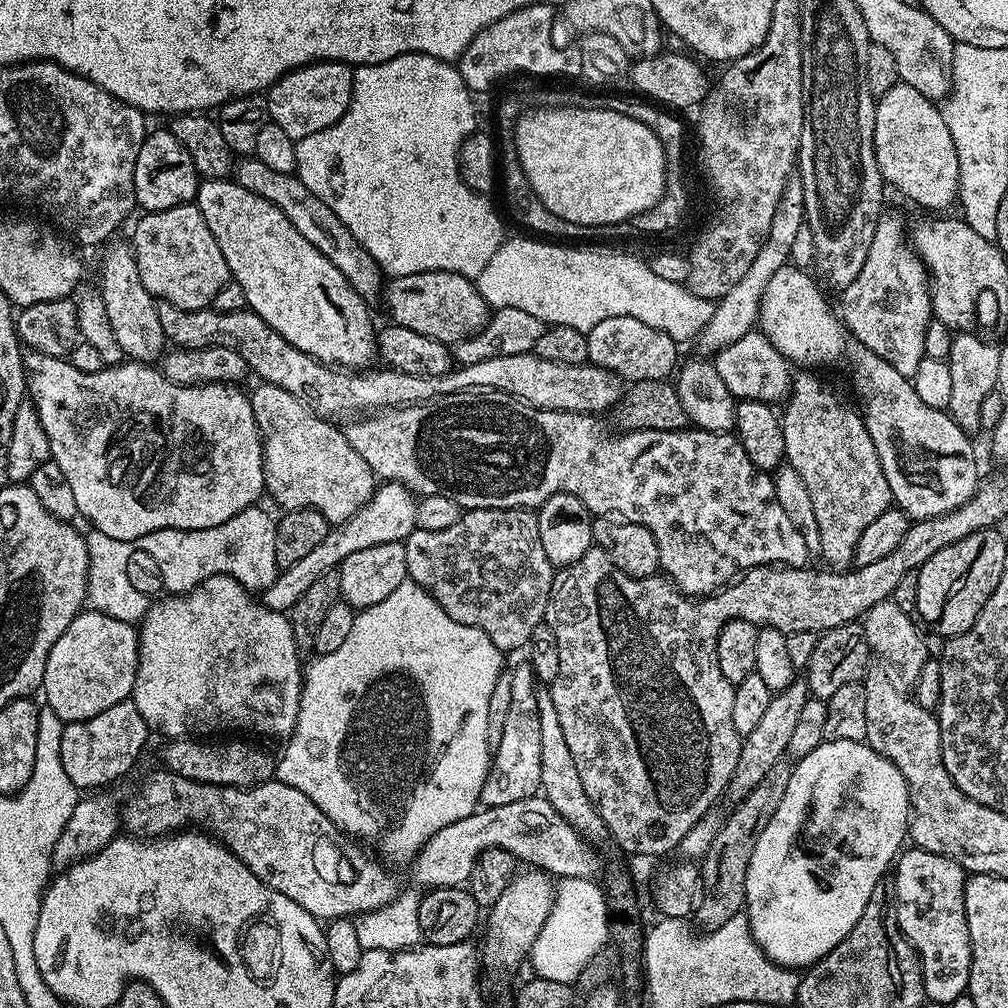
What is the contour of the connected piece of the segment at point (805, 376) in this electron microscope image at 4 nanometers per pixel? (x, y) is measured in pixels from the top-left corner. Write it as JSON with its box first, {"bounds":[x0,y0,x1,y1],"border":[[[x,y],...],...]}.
{"bounds":[780,370,893,566],"border":[[[800,370],[791,377],[790,391],[780,416],[780,429],[784,439],[784,454],[787,463],[802,474],[802,482],[806,490],[810,490],[810,498],[814,502],[814,518],[818,518],[818,538],[822,538],[819,550],[821,557],[833,560],[833,565],[848,566],[856,559],[858,538],[878,514],[882,514],[893,503],[892,491],[886,482],[886,474],[882,474],[882,466],[878,462],[878,450],[874,450],[874,442],[864,425],[855,403],[847,404],[830,385],[819,380],[812,370]]]}

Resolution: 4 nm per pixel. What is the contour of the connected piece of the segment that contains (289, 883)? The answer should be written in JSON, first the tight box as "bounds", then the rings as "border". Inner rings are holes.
{"bounds":[122,771,397,922],"border":[[[163,771],[154,773],[141,786],[137,796],[123,801],[122,824],[129,833],[155,838],[187,829],[189,826],[199,826],[225,844],[263,884],[278,890],[278,894],[286,894],[286,898],[298,902],[302,910],[321,922],[337,920],[343,916],[356,918],[363,913],[385,907],[397,897],[396,880],[387,872],[389,869],[375,855],[368,856],[367,847],[353,842],[347,832],[330,822],[330,818],[326,818],[322,810],[318,810],[318,806],[314,806],[314,802],[310,802],[310,798],[302,794],[302,790],[294,790],[294,786],[286,786],[275,778],[262,784],[224,788],[228,786],[221,786],[216,782],[201,782],[184,774],[173,775],[171,771]]]}

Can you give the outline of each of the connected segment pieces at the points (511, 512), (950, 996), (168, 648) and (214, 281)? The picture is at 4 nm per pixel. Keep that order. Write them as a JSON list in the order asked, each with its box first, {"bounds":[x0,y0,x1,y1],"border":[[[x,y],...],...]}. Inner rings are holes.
[{"bounds":[403,507,554,654],"border":[[[473,507],[471,511],[465,511],[460,520],[454,522],[454,526],[446,526],[446,530],[428,532],[425,528],[417,527],[415,532],[409,534],[408,539],[403,541],[408,579],[427,590],[458,624],[481,628],[496,648],[511,654],[515,648],[527,645],[535,627],[545,623],[554,591],[554,565],[550,558],[543,556],[535,511],[527,508],[478,507]]]},{"bounds":[891,846,972,1006],"border":[[[912,846],[901,851],[894,864],[895,872],[896,880],[891,881],[891,886],[896,906],[896,920],[900,924],[900,931],[908,939],[908,943],[916,949],[924,977],[925,997],[940,1006],[946,1006],[967,993],[972,965],[972,939],[966,922],[966,906],[964,905],[965,870],[956,860]]]},{"bounds":[130,576,302,738],"border":[[[211,576],[201,582],[198,587],[193,588],[187,594],[172,594],[167,597],[169,600],[157,599],[155,603],[149,607],[148,612],[145,613],[142,623],[138,628],[138,659],[136,661],[136,681],[132,687],[132,695],[130,699],[138,706],[138,714],[142,714],[142,718],[148,724],[149,729],[160,732],[165,732],[168,738],[184,738],[189,734],[196,734],[192,732],[212,732],[215,728],[245,728],[248,732],[257,732],[260,736],[284,736],[283,738],[291,737],[292,731],[296,729],[296,719],[298,718],[298,710],[300,709],[300,689],[302,687],[302,663],[300,664],[301,653],[296,647],[296,639],[294,638],[294,630],[292,629],[291,619],[285,613],[275,612],[270,610],[261,602],[255,595],[250,594],[249,589],[242,587],[232,576]]]},{"bounds":[130,203,230,310],"border":[[[195,203],[179,204],[170,210],[149,212],[141,217],[132,232],[130,243],[132,251],[136,254],[142,286],[146,286],[148,293],[157,300],[165,300],[182,310],[209,307],[213,303],[212,299],[223,290],[224,283],[229,283],[230,273],[226,266],[226,258],[222,258],[222,250],[214,234],[210,234],[210,226],[206,226],[206,218],[202,218]]]}]

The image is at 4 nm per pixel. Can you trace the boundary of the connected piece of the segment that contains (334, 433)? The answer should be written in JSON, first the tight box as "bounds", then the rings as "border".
{"bounds":[250,382,378,526],"border":[[[263,382],[257,383],[256,389],[251,389],[250,399],[252,402],[252,408],[256,412],[259,423],[263,425],[267,431],[263,433],[262,439],[264,441],[264,486],[267,495],[273,496],[278,503],[281,504],[281,509],[291,510],[294,508],[313,508],[321,512],[328,520],[329,525],[335,526],[341,524],[344,520],[349,520],[352,515],[370,499],[372,493],[376,491],[378,487],[378,477],[370,470],[370,466],[366,466],[366,462],[362,462],[362,454],[358,454],[358,450],[354,450],[354,446],[350,446],[347,435],[343,431],[340,432],[335,428],[331,419],[325,418],[317,414],[309,405],[304,401],[298,399],[294,394],[290,394],[286,390],[282,390],[278,386],[273,384],[266,384]]]}

